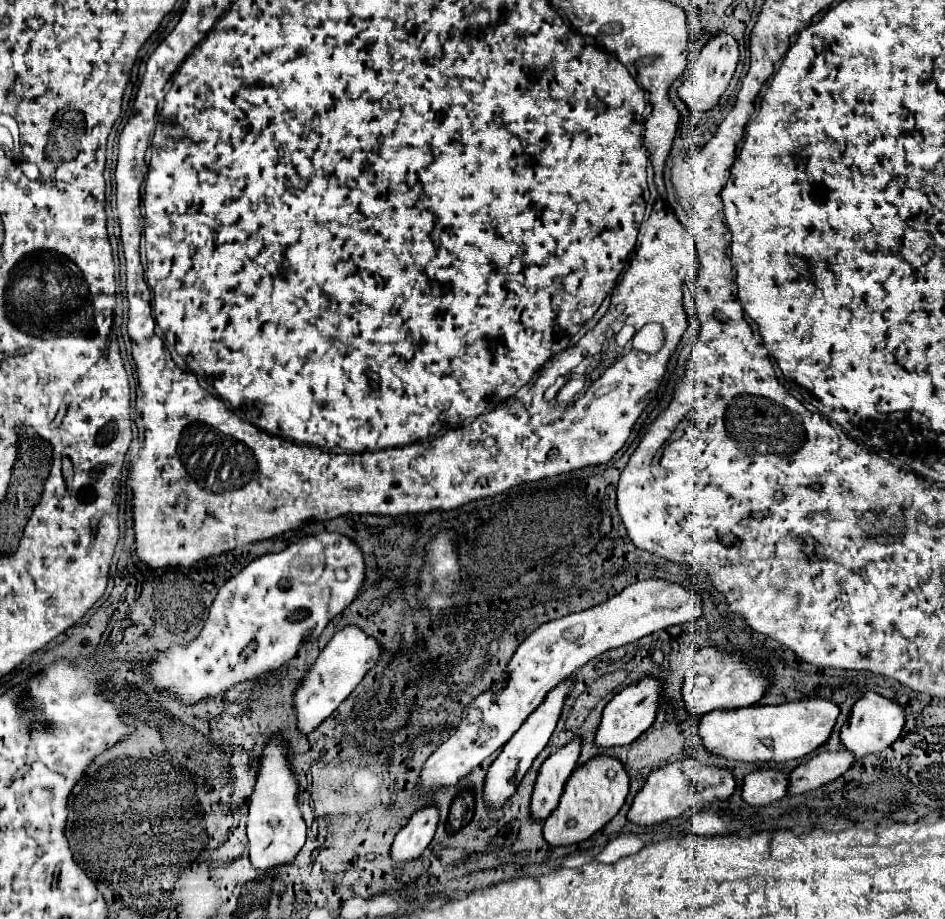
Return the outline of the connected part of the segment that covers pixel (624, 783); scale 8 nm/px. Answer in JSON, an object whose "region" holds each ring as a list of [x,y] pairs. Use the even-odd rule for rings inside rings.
{"region":[[[596,757],[586,765],[578,767],[568,779],[560,805],[544,821],[544,839],[550,847],[566,847],[572,843],[586,841],[596,831],[600,831],[624,805],[628,795],[628,775],[624,765],[614,757]]]}

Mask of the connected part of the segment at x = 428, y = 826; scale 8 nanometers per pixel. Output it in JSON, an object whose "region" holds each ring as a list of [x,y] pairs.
{"region":[[[436,807],[418,809],[408,821],[408,825],[402,827],[400,833],[396,835],[390,857],[396,863],[408,863],[408,861],[418,859],[424,853],[424,849],[430,845],[436,823],[438,823]]]}

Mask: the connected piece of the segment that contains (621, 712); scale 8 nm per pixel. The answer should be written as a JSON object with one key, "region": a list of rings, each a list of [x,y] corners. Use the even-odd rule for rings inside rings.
{"region":[[[640,679],[638,683],[622,689],[602,711],[602,721],[596,729],[594,745],[596,747],[622,747],[636,741],[654,721],[658,709],[658,697],[662,683],[658,679]]]}

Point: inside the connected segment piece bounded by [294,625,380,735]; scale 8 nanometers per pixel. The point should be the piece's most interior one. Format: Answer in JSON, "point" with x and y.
{"point":[350,654]}

